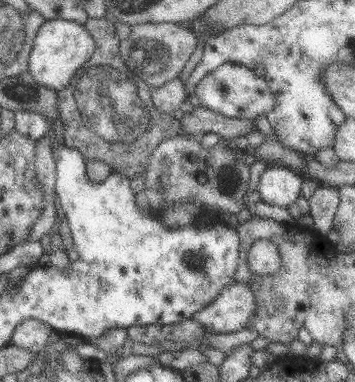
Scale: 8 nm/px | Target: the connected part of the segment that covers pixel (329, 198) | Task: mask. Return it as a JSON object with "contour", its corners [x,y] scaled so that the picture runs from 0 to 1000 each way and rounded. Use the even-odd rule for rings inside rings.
{"contour":[[[899,484],[865,521],[882,599],[896,610],[915,615],[932,602],[955,526],[955,500],[930,484]]]}

